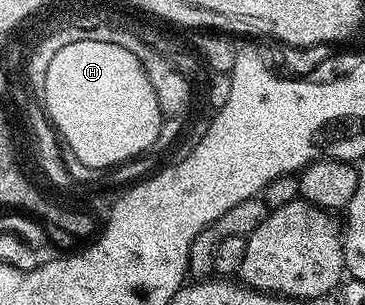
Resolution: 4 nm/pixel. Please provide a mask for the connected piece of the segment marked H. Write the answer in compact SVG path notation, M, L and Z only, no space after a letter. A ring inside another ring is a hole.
M83 38L71 45L63 45L63 49L55 53L47 68L45 110L64 146L75 153L85 166L104 169L125 163L143 154L148 147L152 148L163 122L155 89L135 53L105 39L87 41Z

